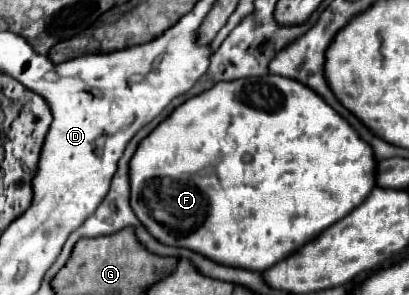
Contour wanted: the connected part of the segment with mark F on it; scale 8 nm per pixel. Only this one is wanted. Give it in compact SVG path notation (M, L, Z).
M268 74L262 78L218 82L204 94L194 96L178 106L150 136L146 136L130 162L130 204L140 222L162 244L202 250L202 254L206 254L208 258L218 258L220 262L226 262L226 266L246 266L246 270L264 272L300 250L310 240L318 238L326 228L358 208L376 188L376 172L378 160L374 156L374 150L370 150L370 144L364 142L352 128L352 124L334 108L330 108L320 94L314 94L314 90L302 86L302 82L294 82L292 78L278 78Z

